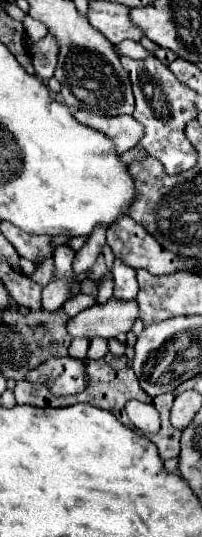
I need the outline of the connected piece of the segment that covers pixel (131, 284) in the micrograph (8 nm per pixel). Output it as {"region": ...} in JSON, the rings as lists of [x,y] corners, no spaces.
{"region":[[[115,260],[113,264],[113,282],[115,282],[115,298],[117,300],[135,300],[137,296],[137,278],[131,266],[125,266],[123,262]]]}

